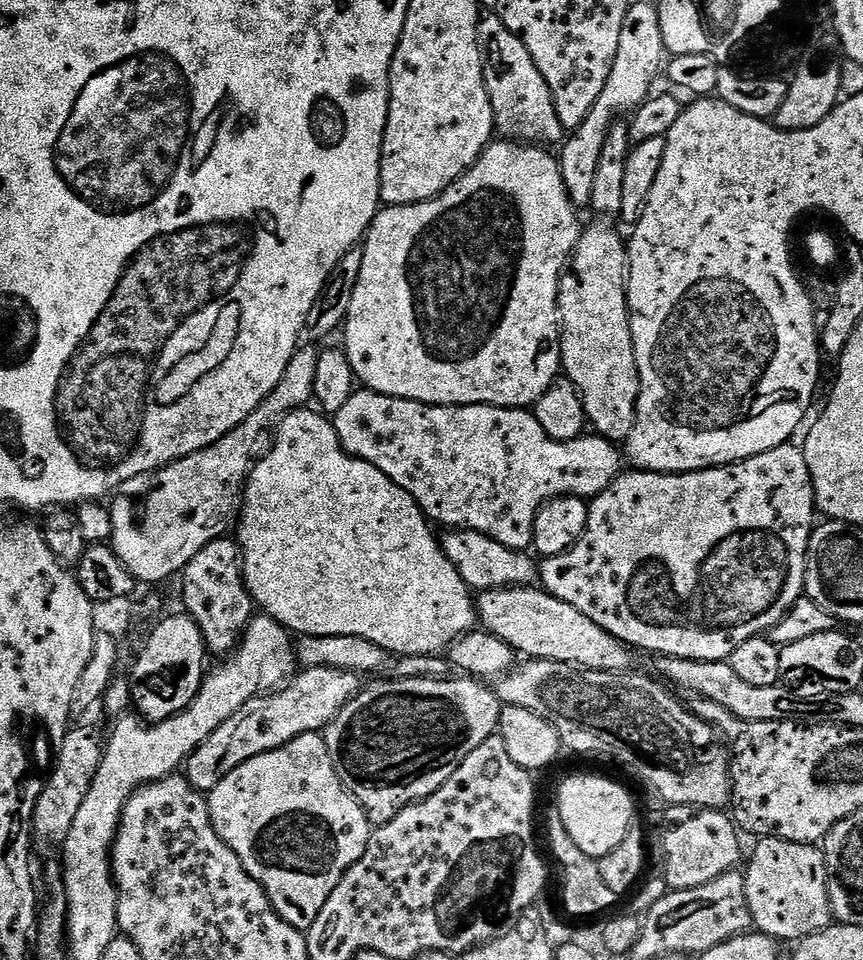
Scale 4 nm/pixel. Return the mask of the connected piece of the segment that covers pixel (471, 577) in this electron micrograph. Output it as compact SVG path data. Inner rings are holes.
M469 528L463 530L448 530L439 537L440 548L446 554L446 558L450 558L450 562L454 566L454 570L458 570L458 574L462 574L462 582L466 582L469 589L475 590L477 593L488 592L491 588L518 588L521 586L532 586L538 580L538 564L534 559L528 557L527 551L519 552L510 546L502 546L502 542L494 542L494 538L490 538L481 532L475 532Z

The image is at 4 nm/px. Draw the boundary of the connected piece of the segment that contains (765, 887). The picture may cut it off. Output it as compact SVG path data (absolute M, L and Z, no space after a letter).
M766 836L755 841L756 849L748 860L748 868L744 872L746 886L746 902L752 915L755 931L765 932L774 939L787 942L799 942L807 936L820 932L833 923L830 894L828 893L828 867L824 861L823 851L815 844L799 844L786 842L782 838Z

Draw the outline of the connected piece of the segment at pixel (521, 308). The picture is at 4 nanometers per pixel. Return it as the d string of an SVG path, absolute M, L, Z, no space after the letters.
M493 142L484 149L484 153L480 155L475 166L470 169L465 176L455 180L440 196L436 196L432 200L427 200L421 204L384 206L376 213L376 217L372 219L372 225L368 228L368 234L362 241L362 247L364 249L364 253L362 254L362 274L358 274L358 286L354 286L354 298L350 298L350 310L348 311L348 316L344 320L342 329L342 337L344 336L342 347L344 353L350 358L350 366L354 370L357 381L359 381L365 389L381 392L387 396L417 400L423 404L443 404L445 406L455 406L458 404L489 404L490 406L498 406L499 408L526 409L531 409L538 402L538 398L542 398L542 394L546 394L546 390L550 390L550 386L562 372L560 367L560 281L564 279L566 269L569 267L572 258L572 253L576 251L576 247L580 241L582 223L580 224L579 218L576 217L576 215L578 215L578 210L573 204L572 199L568 197L566 184L562 182L562 170L560 169L559 159L557 159L553 153L551 156L548 152L551 151L531 144L521 144L519 142Z

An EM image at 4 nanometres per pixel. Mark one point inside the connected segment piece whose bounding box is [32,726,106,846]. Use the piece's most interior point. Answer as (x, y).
(81, 751)

